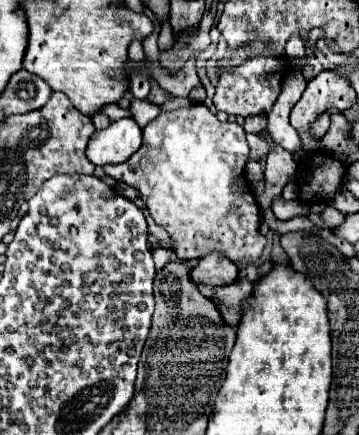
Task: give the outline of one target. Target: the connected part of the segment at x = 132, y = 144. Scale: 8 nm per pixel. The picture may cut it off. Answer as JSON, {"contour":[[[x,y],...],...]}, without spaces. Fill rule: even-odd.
{"contour":[[[133,118],[111,122],[109,128],[97,130],[87,146],[87,158],[95,166],[121,164],[141,146],[141,128]]]}

